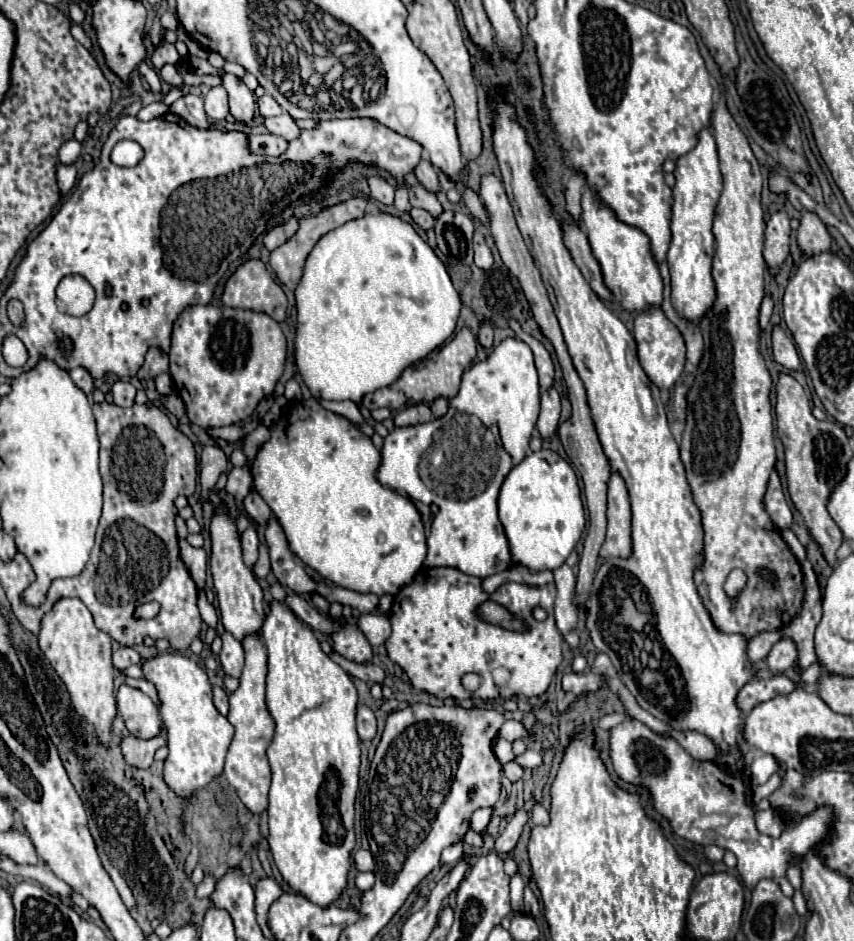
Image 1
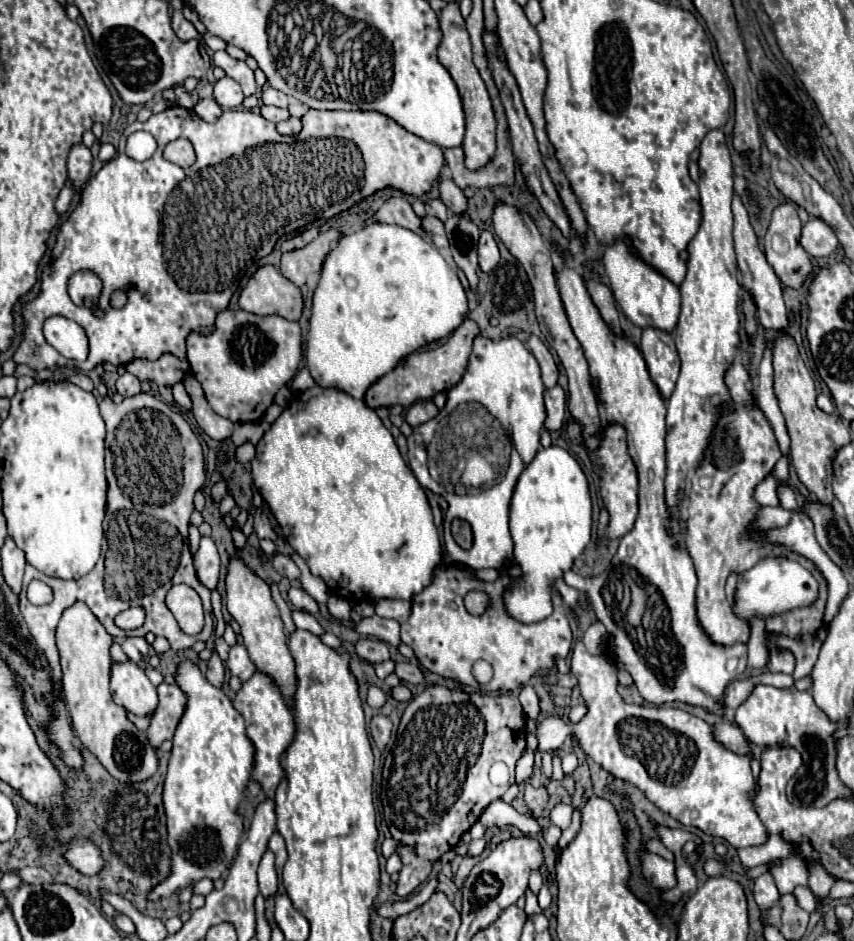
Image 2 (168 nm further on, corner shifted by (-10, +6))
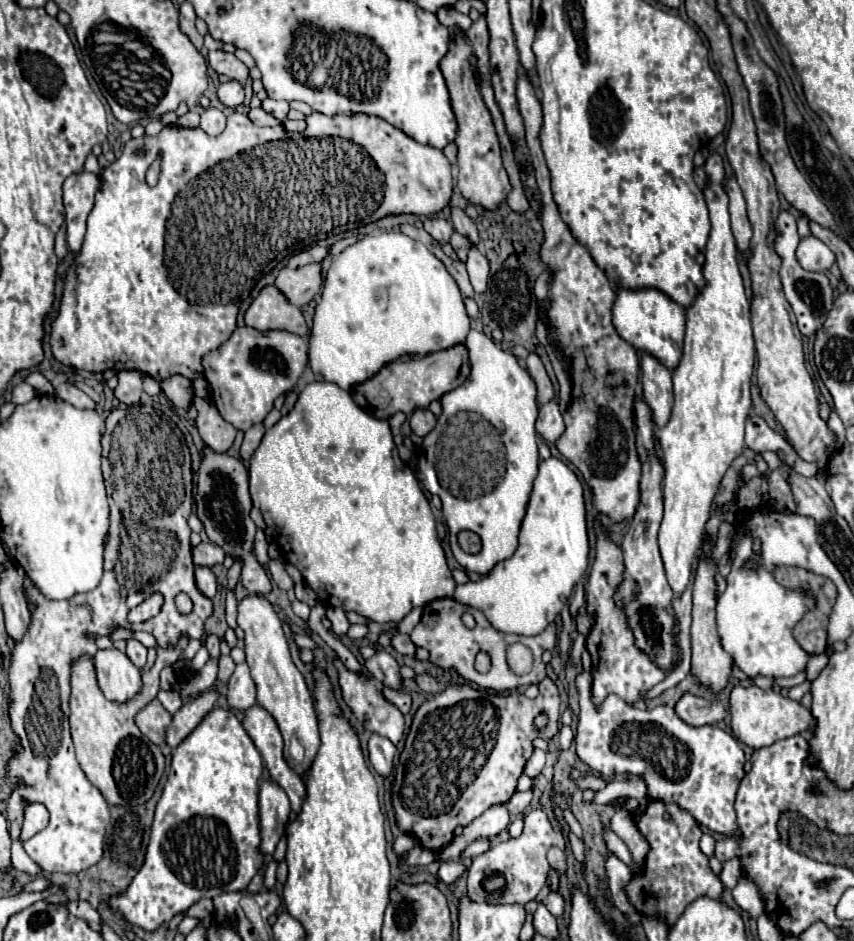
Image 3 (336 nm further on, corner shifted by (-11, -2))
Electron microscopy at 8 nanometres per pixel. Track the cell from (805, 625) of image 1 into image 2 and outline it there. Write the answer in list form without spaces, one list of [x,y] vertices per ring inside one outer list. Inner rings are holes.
[[[775,636],[777,646],[785,646],[787,650],[791,650],[797,658],[797,666],[793,672],[793,678],[805,678],[811,674],[815,662],[817,662],[817,654],[821,648],[821,642],[815,636],[803,636],[799,640],[795,638],[787,638],[787,636]]]

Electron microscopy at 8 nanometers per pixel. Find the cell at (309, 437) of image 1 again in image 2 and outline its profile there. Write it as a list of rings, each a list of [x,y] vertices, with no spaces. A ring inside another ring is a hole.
[[[313,386],[313,388],[305,390],[299,398],[303,398],[303,400],[293,400],[291,406],[287,406],[281,412],[281,416],[271,424],[271,428],[263,434],[263,438],[257,444],[257,454],[251,460],[251,474],[253,474],[253,482],[257,476],[259,494],[263,496],[263,500],[267,502],[267,506],[273,512],[273,516],[277,518],[277,522],[283,530],[283,536],[287,538],[291,548],[307,562],[313,576],[321,578],[329,588],[331,588],[331,584],[335,584],[337,596],[347,598],[349,594],[361,592],[363,596],[367,596],[371,600],[381,600],[381,598],[411,600],[415,594],[419,594],[423,588],[427,588],[427,584],[431,584],[435,568],[443,560],[439,534],[437,534],[437,528],[433,524],[433,514],[431,514],[431,506],[427,502],[425,490],[421,488],[415,474],[411,472],[411,468],[401,458],[399,448],[397,448],[391,432],[383,426],[381,418],[375,414],[375,410],[369,408],[363,400],[355,400],[353,396],[349,396],[347,392],[343,392],[335,386],[331,386],[331,388]]]

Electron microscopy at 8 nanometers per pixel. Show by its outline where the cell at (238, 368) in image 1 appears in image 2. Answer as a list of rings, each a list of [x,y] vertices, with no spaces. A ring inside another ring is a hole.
[[[223,310],[211,336],[189,334],[187,360],[201,382],[211,408],[231,422],[257,422],[271,406],[273,396],[297,372],[301,350],[301,328],[281,316],[257,316],[245,310]]]

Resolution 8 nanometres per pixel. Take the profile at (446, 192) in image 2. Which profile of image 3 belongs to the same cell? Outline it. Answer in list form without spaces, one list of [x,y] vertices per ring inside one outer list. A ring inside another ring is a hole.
[[[452,208],[452,212],[450,212],[450,222],[452,222],[452,226],[454,226],[460,234],[464,234],[472,244],[478,244],[476,224],[474,224],[472,218],[466,216],[466,212],[464,212],[462,208]]]

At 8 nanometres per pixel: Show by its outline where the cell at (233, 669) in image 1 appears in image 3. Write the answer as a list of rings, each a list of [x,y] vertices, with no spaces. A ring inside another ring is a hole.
[[[246,662],[236,664],[236,670],[228,680],[228,704],[230,708],[240,710],[248,710],[256,704],[256,684],[250,676],[250,668]]]

